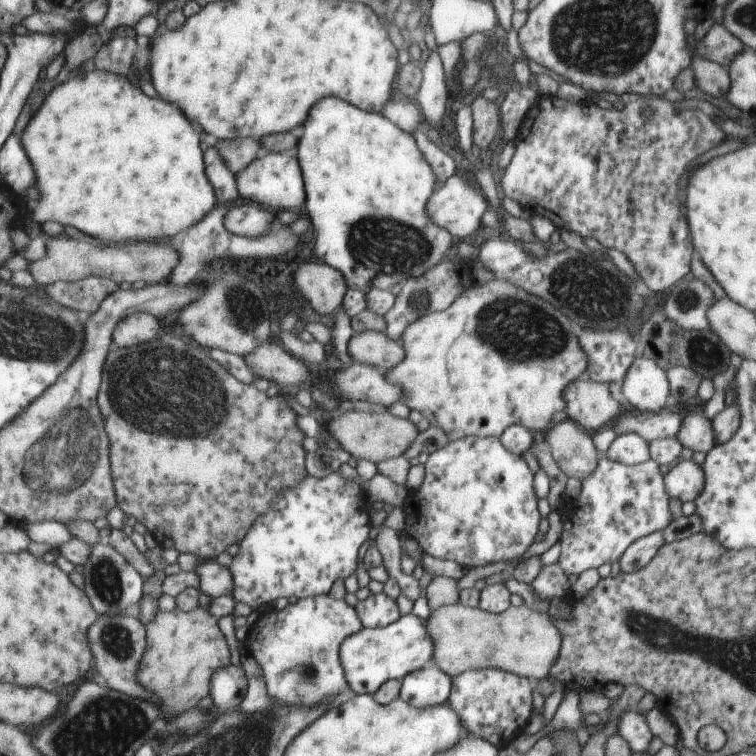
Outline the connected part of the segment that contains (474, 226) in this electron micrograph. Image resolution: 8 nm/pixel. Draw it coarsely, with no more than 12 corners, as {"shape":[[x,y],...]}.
{"shape":[[454,174],[430,196],[426,214],[452,238],[482,226],[488,200]]}

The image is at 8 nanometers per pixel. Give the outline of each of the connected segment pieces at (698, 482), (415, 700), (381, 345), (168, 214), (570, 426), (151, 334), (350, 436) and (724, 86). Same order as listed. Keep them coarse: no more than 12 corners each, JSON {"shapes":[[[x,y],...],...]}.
{"shapes":[[[681,459],[663,476],[669,499],[701,494],[700,465]],[[433,661],[409,673],[399,698],[417,708],[446,703],[451,677]],[[384,332],[352,335],[352,360],[394,369],[406,358]],[[76,74],[22,134],[36,224],[107,243],[216,207],[200,136],[127,77]],[[564,417],[545,442],[566,477],[582,481],[602,454],[593,433]],[[131,312],[114,327],[113,348],[152,342],[160,323]],[[332,414],[328,430],[354,459],[404,455],[419,435],[408,417]],[[696,54],[691,67],[696,88],[714,98],[726,96],[726,68]]]}

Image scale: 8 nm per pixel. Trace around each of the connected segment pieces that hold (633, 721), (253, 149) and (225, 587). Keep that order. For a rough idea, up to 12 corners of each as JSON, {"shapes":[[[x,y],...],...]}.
{"shapes":[[[631,710],[618,735],[633,754],[646,754],[653,735],[645,718]],[[255,138],[215,140],[232,174],[263,153]],[[216,559],[194,571],[199,591],[213,599],[229,596],[234,580]]]}

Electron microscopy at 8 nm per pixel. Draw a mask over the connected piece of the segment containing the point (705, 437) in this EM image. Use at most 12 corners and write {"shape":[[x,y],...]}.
{"shape":[[699,408],[682,420],[676,436],[695,452],[717,446],[713,422]]}

